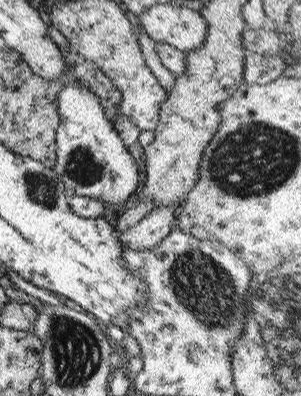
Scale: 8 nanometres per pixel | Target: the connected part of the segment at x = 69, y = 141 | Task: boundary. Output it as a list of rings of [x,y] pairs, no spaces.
[[[69,79],[64,82],[57,93],[56,110],[59,122],[55,131],[56,162],[52,170],[67,190],[73,190],[77,196],[100,200],[107,214],[116,215],[121,212],[117,206],[123,206],[127,196],[131,196],[131,192],[137,188],[139,172],[137,172],[137,164],[127,151],[127,147],[123,145],[117,131],[113,129],[112,122],[105,116],[98,98],[88,90],[90,88]]]

